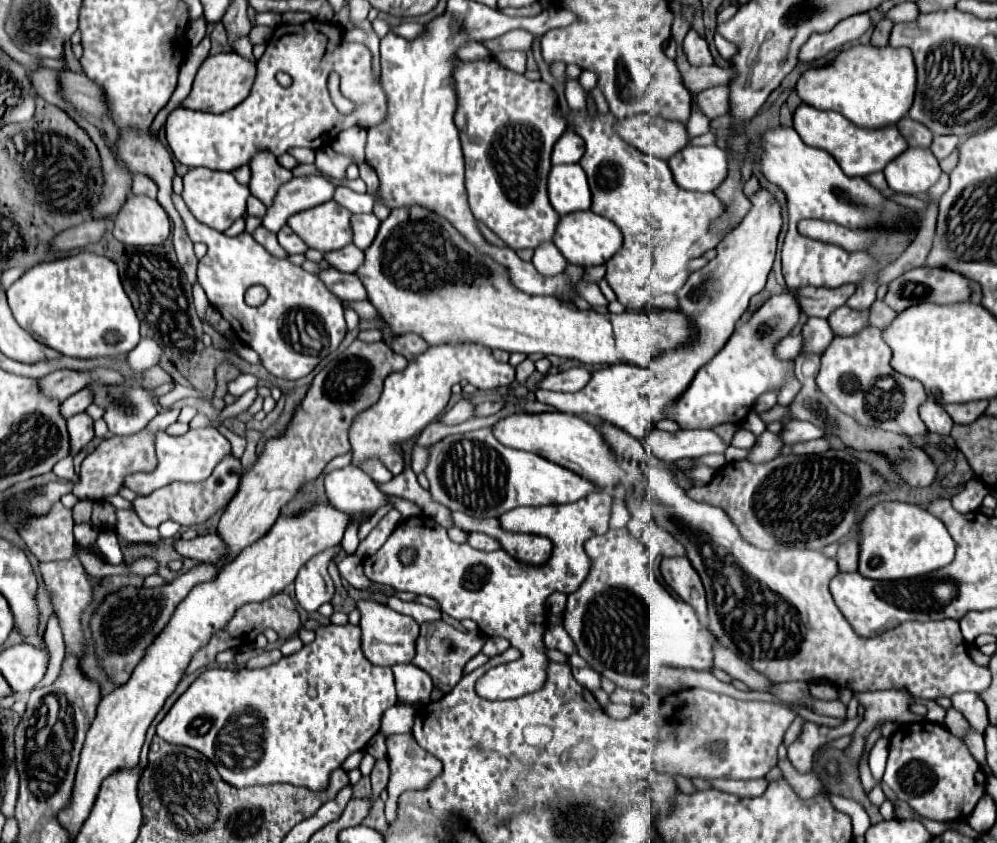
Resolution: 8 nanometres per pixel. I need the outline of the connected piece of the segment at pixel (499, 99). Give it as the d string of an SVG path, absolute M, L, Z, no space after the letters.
M493 57L479 61L455 59L453 73L457 93L455 125L465 155L465 187L471 213L513 251L527 247L535 249L543 241L551 241L559 223L559 213L549 205L547 175L551 169L553 145L567 129L567 123L559 113L557 93L549 83L531 81L525 75L513 73L501 67Z

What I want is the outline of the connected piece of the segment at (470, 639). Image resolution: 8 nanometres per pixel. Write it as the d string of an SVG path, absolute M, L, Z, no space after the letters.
M445 621L423 623L421 635L419 635L417 647L415 647L415 657L411 659L411 663L415 667L421 667L423 671L427 671L433 679L433 685L441 693L449 693L461 681L465 663L481 651L483 643L485 643L485 635L479 629L471 631L471 633L461 633L461 631L453 629L451 625L447 625Z

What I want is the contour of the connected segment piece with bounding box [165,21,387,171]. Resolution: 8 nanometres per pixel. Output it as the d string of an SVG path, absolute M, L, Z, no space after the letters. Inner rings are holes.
M307 21L301 25L281 23L275 27L275 33L269 39L263 57L257 61L257 77L245 101L241 101L237 107L219 115L177 107L167 117L165 137L167 137L167 145L171 153L175 155L179 163L187 167L207 167L213 171L233 171L241 165L247 165L249 159L257 151L263 151L263 149L271 151L273 155L283 155L289 147L317 149L323 145L323 139L327 137L335 139L343 129L349 129L353 125L369 129L371 125L377 125L385 119L385 105L387 105L385 93L379 81L375 81L371 75L371 51L363 43L347 43L343 39L341 29L333 23L331 27L319 25L317 21ZM277 71L285 71L287 75L291 75L293 83L289 87L281 87L275 79ZM331 73L339 75L343 97L347 97L349 101L357 105L357 109L349 115L339 113L337 107L331 103L331 97L327 91L327 79Z

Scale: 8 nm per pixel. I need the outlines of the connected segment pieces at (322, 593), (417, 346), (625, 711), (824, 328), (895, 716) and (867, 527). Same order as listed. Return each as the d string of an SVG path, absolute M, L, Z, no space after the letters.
M341 545L329 551L321 551L299 571L295 579L295 599L305 611L317 611L323 603L331 601L335 589L327 573L327 565L339 555L339 551Z
M407 333L407 335L403 335L403 337L389 337L387 339L387 345L395 351L395 353L399 353L399 355L403 355L405 359L413 359L415 355L419 355L421 351L425 351L425 347L429 347L421 337L417 337L417 335L411 335L411 333Z
M610 699L610 703L605 708L606 713L616 719L624 719L632 715L636 710L632 705L617 705Z
M817 317L807 319L807 323L801 329L801 335L803 335L801 351L815 353L815 355L823 355L823 351L827 349L827 345L833 339L833 331L831 331L827 319L817 319Z
M867 691L854 692L860 705L864 706L863 721L853 733L853 741L845 749L845 755L857 765L861 757L861 749L865 745L867 735L871 729L881 721L893 721L893 723L913 723L921 721L921 717L909 711L912 695L907 691Z
M899 501L873 505L859 523L859 573L867 579L909 579L949 565L955 541L941 521L923 507Z

